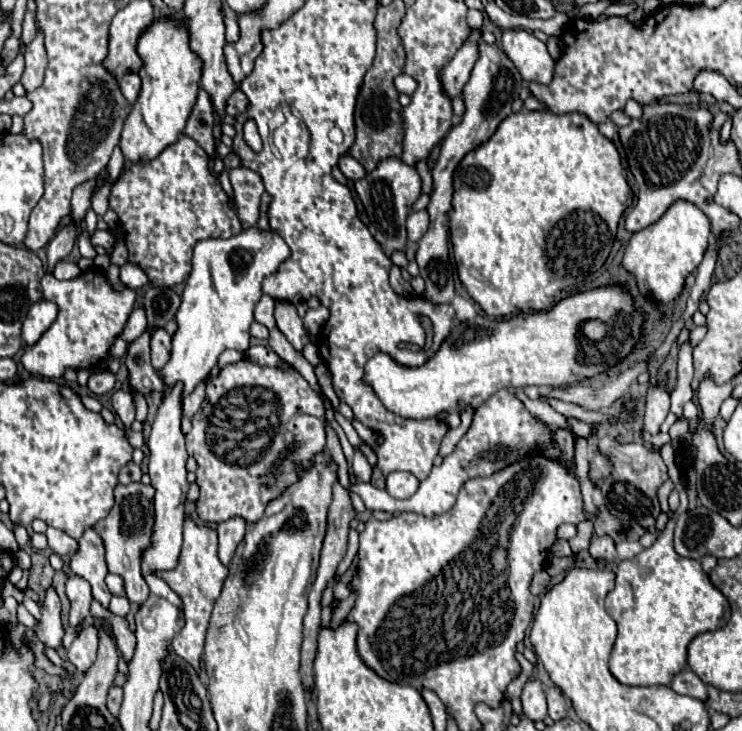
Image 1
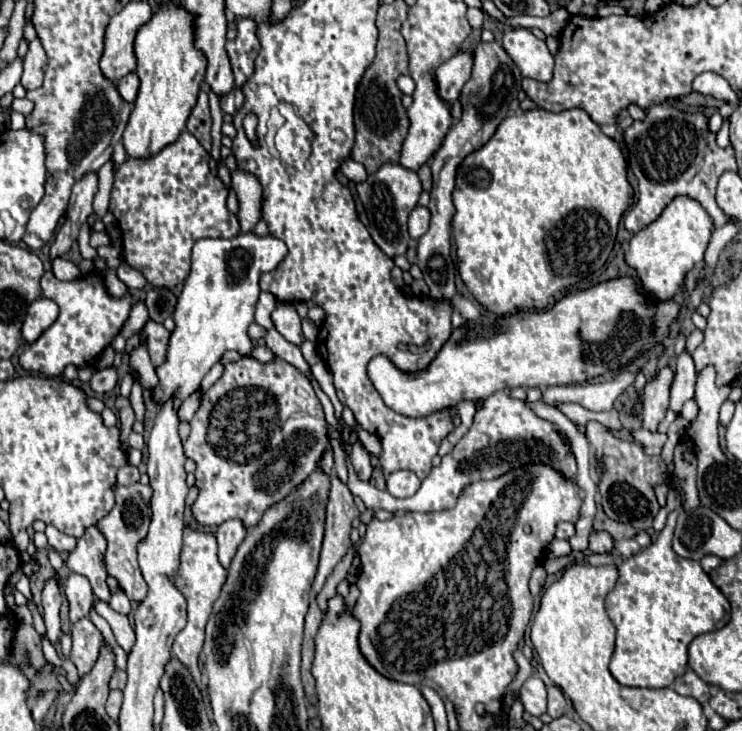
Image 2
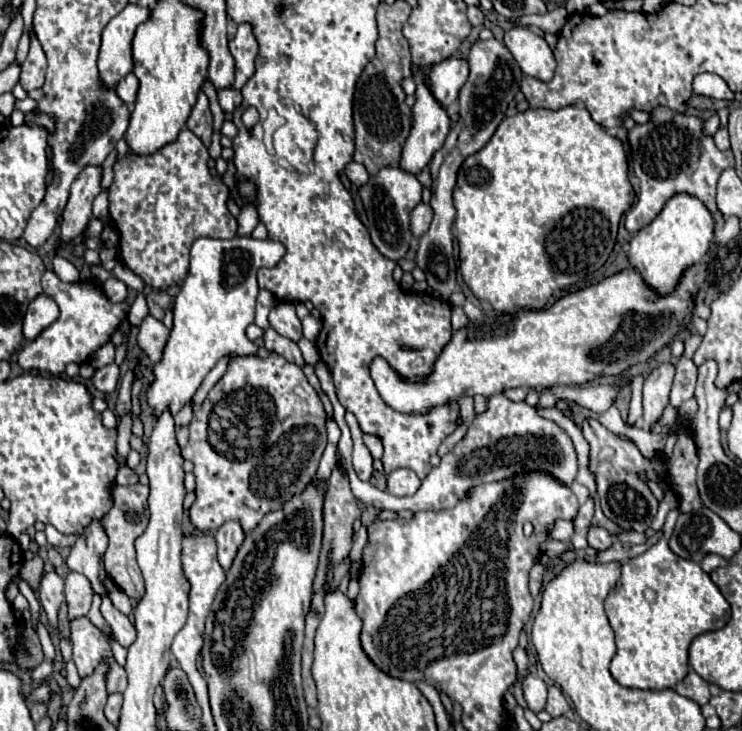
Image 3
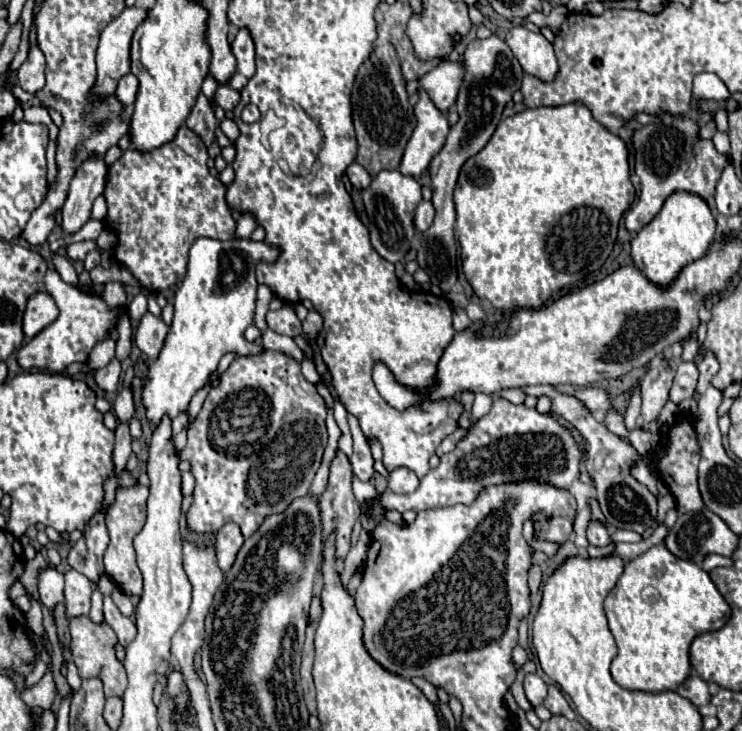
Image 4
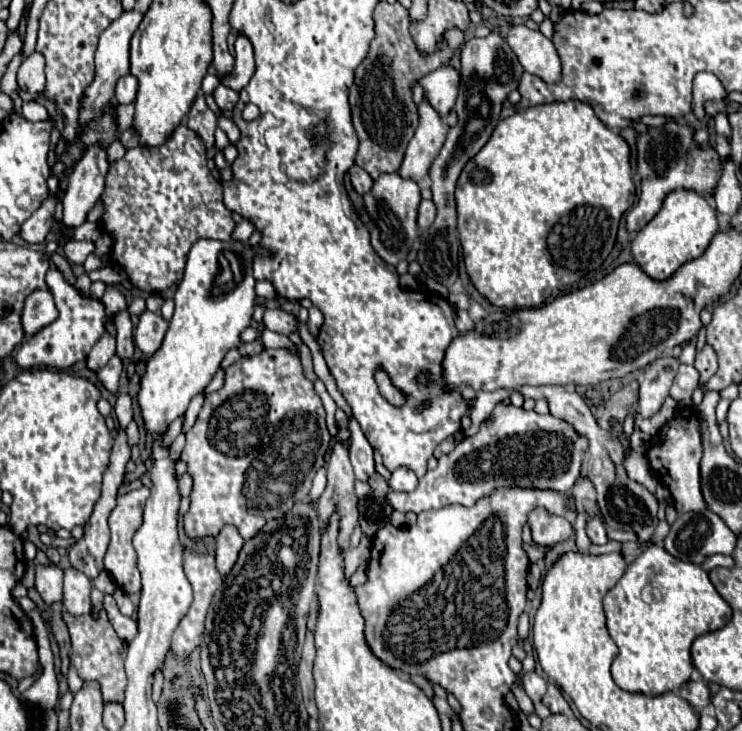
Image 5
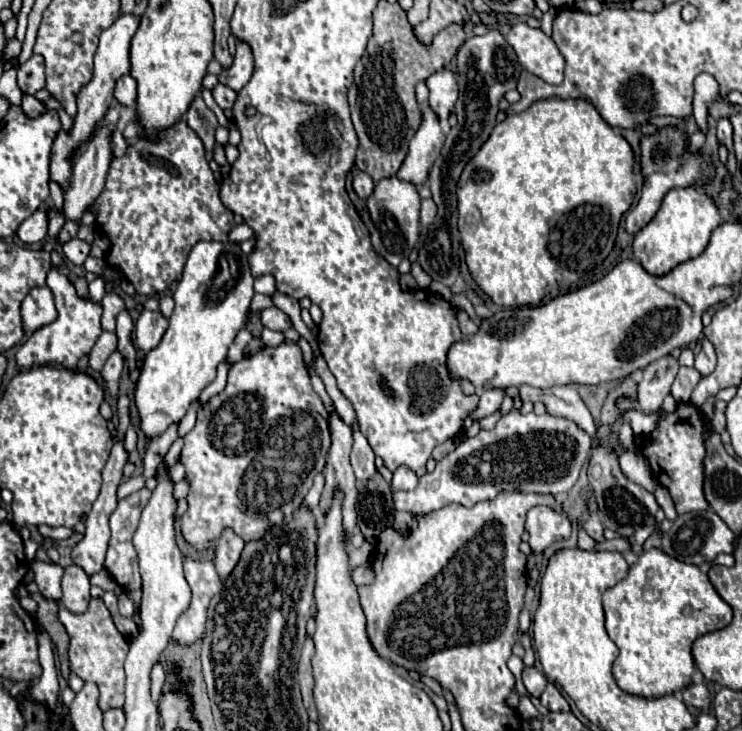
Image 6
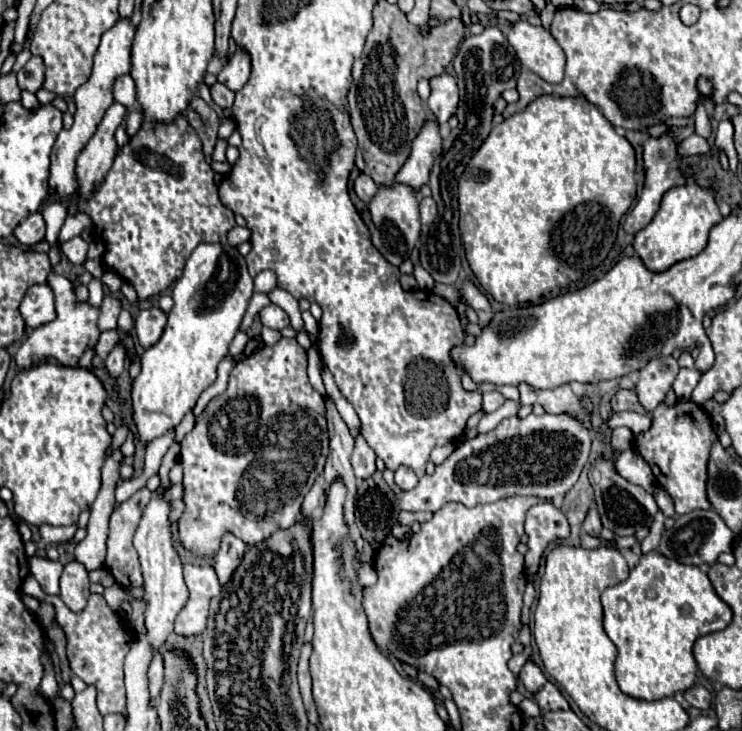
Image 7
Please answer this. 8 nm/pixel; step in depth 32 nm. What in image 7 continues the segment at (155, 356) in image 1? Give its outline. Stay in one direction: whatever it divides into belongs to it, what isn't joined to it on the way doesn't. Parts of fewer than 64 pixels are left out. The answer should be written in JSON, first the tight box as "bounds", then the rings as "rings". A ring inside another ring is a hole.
{"bounds":[134,308,166,350],"rings":[[[160,308],[140,310],[140,314],[134,322],[136,338],[144,350],[154,346],[160,340],[164,328],[166,328],[166,314]]]}

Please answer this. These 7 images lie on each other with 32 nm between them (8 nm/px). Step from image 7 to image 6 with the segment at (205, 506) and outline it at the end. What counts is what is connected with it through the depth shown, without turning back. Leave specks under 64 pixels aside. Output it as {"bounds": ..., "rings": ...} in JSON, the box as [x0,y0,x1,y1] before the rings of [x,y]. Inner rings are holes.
{"bounds":[180,342,330,550],"rings":[[[296,342],[276,348],[262,348],[254,356],[244,356],[228,370],[226,388],[212,396],[198,412],[196,426],[184,436],[180,462],[186,466],[190,482],[188,512],[182,516],[182,534],[198,550],[214,548],[220,532],[232,528],[244,542],[258,540],[268,524],[286,524],[288,516],[302,504],[312,480],[324,470],[330,448],[326,408],[314,392]]]}

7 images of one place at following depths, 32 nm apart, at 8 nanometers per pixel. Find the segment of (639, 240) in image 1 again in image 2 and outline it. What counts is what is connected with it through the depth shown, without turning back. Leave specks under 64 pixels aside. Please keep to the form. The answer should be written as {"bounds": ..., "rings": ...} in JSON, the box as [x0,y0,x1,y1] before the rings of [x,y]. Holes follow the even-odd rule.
{"bounds":[624,196,712,300],"rings":[[[678,196],[656,222],[632,236],[624,260],[636,272],[640,288],[646,294],[652,294],[658,300],[672,300],[680,292],[686,274],[702,264],[710,236],[712,218],[704,212],[704,208],[700,208],[700,204],[696,204],[696,200]]]}

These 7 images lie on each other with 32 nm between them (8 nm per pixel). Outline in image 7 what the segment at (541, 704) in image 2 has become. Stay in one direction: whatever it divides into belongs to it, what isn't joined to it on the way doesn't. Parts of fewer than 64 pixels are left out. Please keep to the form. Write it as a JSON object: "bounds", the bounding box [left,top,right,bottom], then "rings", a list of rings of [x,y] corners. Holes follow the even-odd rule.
{"bounds":[520,662,546,694],"rings":[[[526,662],[524,668],[522,668],[522,672],[520,672],[520,682],[526,686],[528,692],[536,694],[538,690],[544,688],[544,684],[546,684],[546,676],[542,674],[542,670],[540,670],[536,664]]]}

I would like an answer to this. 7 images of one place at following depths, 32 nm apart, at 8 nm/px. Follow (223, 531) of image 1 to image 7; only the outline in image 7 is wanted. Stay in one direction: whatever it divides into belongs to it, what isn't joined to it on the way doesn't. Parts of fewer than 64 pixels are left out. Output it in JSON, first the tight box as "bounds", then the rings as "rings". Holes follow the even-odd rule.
{"bounds":[214,532,246,584],"rings":[[[230,532],[224,534],[220,548],[214,556],[214,570],[222,584],[226,584],[228,576],[232,576],[232,572],[238,568],[240,556],[244,556],[244,548],[246,548],[246,544],[240,538],[236,538]]]}

